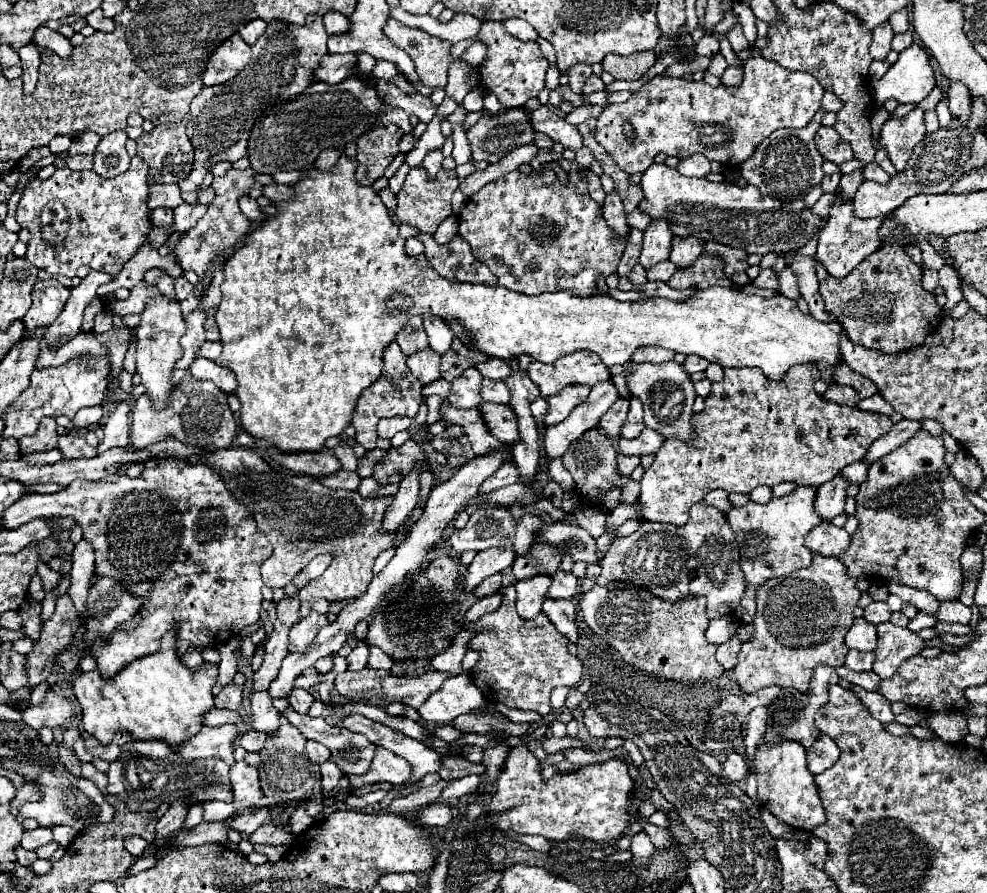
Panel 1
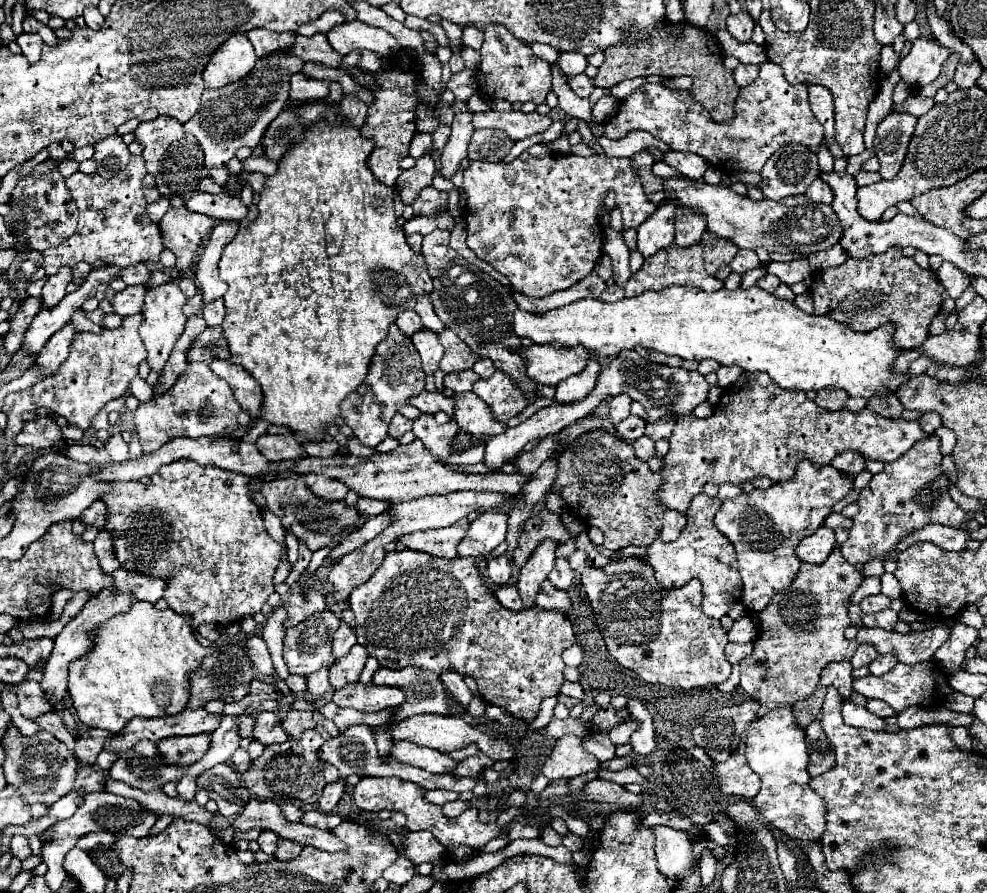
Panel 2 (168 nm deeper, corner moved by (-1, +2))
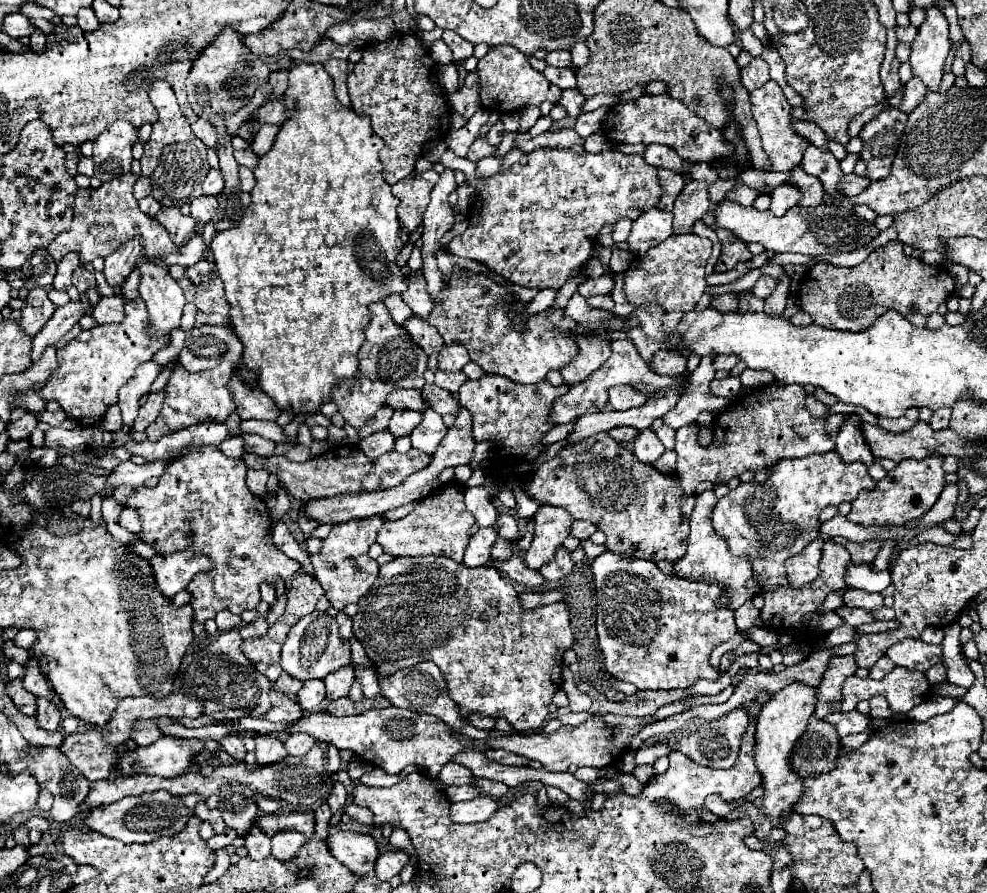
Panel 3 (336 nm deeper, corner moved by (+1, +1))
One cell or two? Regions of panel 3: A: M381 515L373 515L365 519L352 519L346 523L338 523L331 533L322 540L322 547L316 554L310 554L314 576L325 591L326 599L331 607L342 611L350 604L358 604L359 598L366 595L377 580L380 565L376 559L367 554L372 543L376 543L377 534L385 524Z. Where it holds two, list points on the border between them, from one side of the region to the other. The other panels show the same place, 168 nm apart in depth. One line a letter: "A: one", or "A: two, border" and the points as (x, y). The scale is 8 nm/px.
A: one

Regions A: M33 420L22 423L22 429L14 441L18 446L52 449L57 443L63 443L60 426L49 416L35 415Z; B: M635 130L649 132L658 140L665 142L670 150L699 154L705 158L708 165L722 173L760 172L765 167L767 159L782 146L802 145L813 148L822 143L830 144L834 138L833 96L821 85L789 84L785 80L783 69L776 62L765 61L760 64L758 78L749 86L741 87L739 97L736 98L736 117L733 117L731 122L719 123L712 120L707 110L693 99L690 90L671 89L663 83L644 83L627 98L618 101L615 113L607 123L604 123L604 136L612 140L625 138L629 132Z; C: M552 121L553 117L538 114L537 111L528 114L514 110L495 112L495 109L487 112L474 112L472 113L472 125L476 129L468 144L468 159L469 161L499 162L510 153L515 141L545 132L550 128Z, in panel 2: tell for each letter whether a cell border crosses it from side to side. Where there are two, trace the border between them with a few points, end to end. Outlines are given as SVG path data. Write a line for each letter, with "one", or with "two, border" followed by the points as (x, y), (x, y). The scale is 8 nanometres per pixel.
A: one
B: two, border (808, 85), (807, 101), (812, 114), (822, 126), (824, 142)
C: two, border (476, 129), (500, 129), (514, 141)

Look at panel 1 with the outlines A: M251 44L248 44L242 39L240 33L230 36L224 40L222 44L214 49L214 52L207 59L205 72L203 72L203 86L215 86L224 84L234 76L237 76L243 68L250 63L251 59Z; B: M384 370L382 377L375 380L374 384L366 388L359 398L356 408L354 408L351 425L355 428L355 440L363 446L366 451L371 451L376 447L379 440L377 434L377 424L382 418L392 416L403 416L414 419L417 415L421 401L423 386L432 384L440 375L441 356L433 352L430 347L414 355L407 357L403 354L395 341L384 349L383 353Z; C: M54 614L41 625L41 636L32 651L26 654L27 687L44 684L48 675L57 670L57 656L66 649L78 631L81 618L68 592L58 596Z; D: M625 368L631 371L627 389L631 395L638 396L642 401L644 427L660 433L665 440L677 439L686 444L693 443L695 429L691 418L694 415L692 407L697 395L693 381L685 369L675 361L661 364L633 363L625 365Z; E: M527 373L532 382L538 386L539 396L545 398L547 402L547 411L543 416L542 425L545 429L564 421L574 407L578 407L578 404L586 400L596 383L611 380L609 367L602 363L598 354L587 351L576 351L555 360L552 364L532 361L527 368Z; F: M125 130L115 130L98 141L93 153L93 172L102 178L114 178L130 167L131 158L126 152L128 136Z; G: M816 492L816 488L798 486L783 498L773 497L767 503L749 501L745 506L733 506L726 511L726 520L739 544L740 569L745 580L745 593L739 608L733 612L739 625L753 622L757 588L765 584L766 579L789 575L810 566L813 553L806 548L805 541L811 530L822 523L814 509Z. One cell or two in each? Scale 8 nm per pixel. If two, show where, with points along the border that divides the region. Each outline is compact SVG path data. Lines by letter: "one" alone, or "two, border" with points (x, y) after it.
A: one
B: two, border (407, 357), (407, 368), (423, 385)
C: one
D: one
E: two, border (590, 388), (585, 385), (569, 384), (557, 393), (545, 398)
F: one
G: one

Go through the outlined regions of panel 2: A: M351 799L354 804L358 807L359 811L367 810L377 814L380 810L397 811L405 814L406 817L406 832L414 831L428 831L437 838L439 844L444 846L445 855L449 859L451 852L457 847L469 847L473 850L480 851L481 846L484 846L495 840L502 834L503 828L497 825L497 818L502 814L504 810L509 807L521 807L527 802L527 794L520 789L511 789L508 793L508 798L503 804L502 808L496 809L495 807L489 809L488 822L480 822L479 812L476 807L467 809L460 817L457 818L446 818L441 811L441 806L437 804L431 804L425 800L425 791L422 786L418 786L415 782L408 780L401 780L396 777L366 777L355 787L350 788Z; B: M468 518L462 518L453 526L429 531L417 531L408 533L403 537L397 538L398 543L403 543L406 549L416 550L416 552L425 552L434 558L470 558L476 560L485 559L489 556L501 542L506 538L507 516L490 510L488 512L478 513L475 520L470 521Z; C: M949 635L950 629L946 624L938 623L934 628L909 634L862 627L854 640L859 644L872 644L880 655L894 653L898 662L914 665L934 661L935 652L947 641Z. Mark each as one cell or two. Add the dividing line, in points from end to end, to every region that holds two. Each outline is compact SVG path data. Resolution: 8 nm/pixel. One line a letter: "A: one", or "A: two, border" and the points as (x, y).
A: one
B: two, border (470, 523), (464, 537), (458, 544), (458, 556)
C: one

